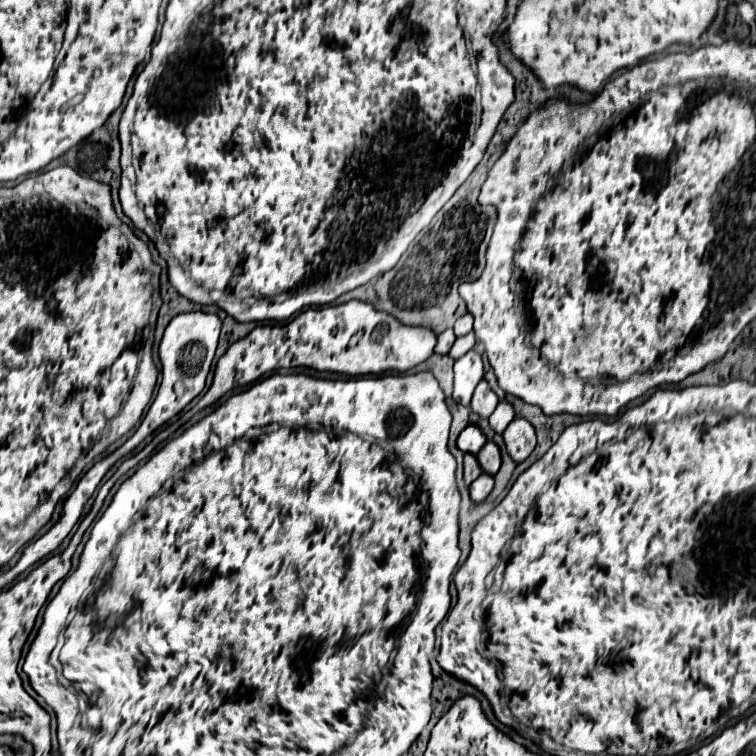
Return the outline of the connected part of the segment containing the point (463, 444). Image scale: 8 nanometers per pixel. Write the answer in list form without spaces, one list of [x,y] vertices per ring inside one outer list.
[[[468,424],[460,436],[458,436],[458,448],[462,452],[468,452],[468,454],[478,454],[480,448],[486,444],[486,436],[482,434],[482,430],[474,424]]]

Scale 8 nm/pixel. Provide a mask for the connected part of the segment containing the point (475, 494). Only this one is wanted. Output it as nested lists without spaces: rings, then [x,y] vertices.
[[[484,472],[484,474],[480,474],[480,476],[468,486],[470,498],[472,498],[474,502],[482,502],[482,500],[492,492],[492,488],[494,488],[494,478]]]

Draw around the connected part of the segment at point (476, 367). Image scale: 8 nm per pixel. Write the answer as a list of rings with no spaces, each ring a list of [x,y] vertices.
[[[468,350],[454,362],[454,400],[462,406],[470,406],[472,392],[484,376],[482,356],[476,350]]]

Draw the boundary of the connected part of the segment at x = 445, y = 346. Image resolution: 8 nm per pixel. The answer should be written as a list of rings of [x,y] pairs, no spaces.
[[[444,330],[444,332],[438,336],[438,344],[436,344],[434,352],[436,352],[436,354],[448,354],[450,346],[454,344],[454,340],[456,340],[454,332],[452,332],[452,330]]]

